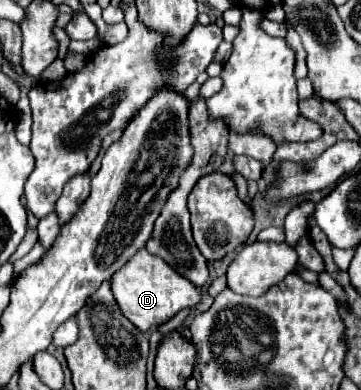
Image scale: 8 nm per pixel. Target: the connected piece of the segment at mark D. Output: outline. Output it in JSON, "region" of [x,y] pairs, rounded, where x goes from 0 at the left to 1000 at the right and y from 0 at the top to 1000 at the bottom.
{"region":[[[399,636],[393,646],[377,646],[316,708],[310,708],[310,754],[327,774],[327,790],[338,805],[377,831],[382,846],[410,851],[476,810],[488,810],[499,795],[537,785],[554,769],[554,744],[526,728],[526,718],[504,713],[493,697],[482,697],[443,656],[410,651]]]}

